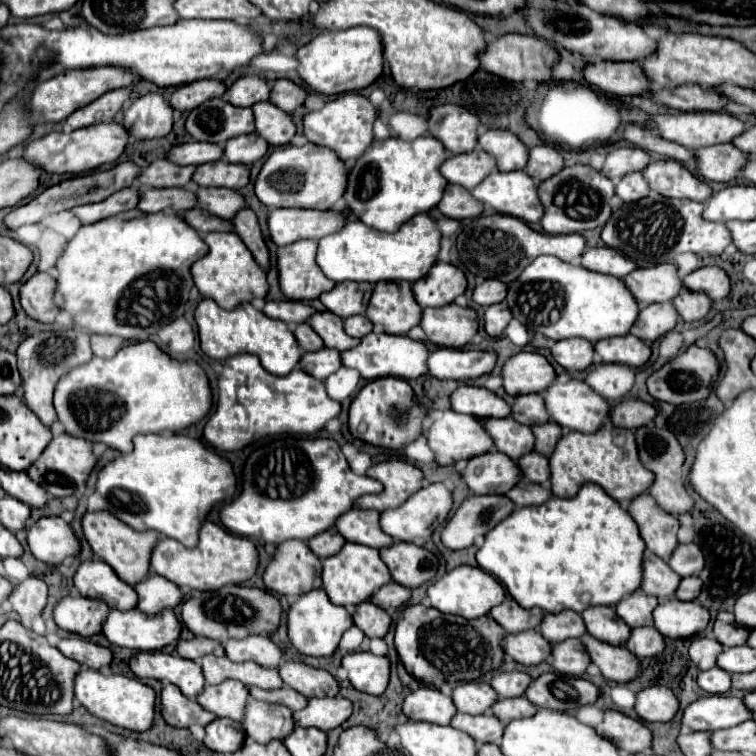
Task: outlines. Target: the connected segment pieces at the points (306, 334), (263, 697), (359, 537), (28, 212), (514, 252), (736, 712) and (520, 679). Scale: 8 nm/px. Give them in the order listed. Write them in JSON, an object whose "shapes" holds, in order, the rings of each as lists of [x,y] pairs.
{"shapes":[[[[299,324],[295,328],[295,338],[297,338],[299,346],[303,348],[303,352],[317,352],[325,346],[321,336],[309,324]]],[[[283,686],[283,690],[275,690],[275,692],[273,690],[259,690],[259,688],[249,688],[249,690],[255,700],[269,702],[269,704],[283,704],[293,712],[303,710],[307,706],[307,698],[301,696],[299,692],[291,690],[289,686]]],[[[353,508],[347,514],[343,514],[337,520],[337,530],[345,536],[347,542],[355,542],[355,544],[365,544],[371,548],[385,548],[391,546],[391,542],[395,542],[391,536],[383,534],[381,526],[379,526],[379,512],[377,510],[359,510]]],[[[121,162],[121,164],[117,164],[117,166],[111,168],[111,170],[91,172],[91,174],[85,174],[85,176],[77,176],[77,178],[71,178],[71,180],[63,180],[61,184],[55,184],[55,186],[47,188],[45,192],[41,192],[41,194],[39,194],[37,198],[33,198],[29,204],[23,204],[23,206],[15,208],[13,212],[9,212],[7,218],[5,218],[5,224],[7,224],[11,230],[17,230],[17,228],[23,226],[23,224],[41,222],[45,216],[49,216],[49,214],[53,214],[53,212],[69,210],[69,208],[75,208],[75,206],[81,206],[81,204],[101,202],[101,200],[109,198],[113,192],[131,186],[131,184],[137,180],[139,172],[141,172],[141,168],[139,168],[135,162]]],[[[487,214],[469,220],[465,222],[463,232],[457,236],[461,266],[473,272],[477,278],[499,278],[505,284],[515,282],[519,274],[541,254],[551,254],[561,258],[563,262],[573,262],[581,258],[585,248],[587,248],[587,240],[581,234],[551,236],[551,234],[535,232],[523,220],[507,214]]],[[[707,696],[693,702],[685,714],[683,724],[693,730],[719,730],[731,728],[745,720],[751,720],[755,714],[735,696]]],[[[495,672],[491,688],[499,694],[499,698],[517,698],[525,694],[531,680],[533,678],[525,672]]]]}

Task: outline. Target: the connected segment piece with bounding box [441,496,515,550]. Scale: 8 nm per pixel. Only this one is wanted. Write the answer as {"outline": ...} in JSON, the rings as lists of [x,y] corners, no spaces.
{"outline":[[[469,496],[441,532],[441,540],[451,550],[467,548],[477,536],[485,536],[515,510],[507,496]]]}

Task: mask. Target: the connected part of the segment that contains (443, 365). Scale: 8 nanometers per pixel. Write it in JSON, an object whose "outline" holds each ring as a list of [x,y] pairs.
{"outline":[[[439,348],[429,356],[429,374],[447,380],[471,380],[489,374],[497,364],[497,352]]]}

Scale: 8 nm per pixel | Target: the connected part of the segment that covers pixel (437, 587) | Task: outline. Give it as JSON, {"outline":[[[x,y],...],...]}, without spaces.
{"outline":[[[457,566],[451,572],[447,572],[443,578],[433,582],[427,590],[429,604],[443,614],[459,614],[463,618],[479,618],[489,614],[489,610],[505,600],[505,588],[499,580],[495,580],[491,574],[483,572],[481,568],[473,566]]]}

